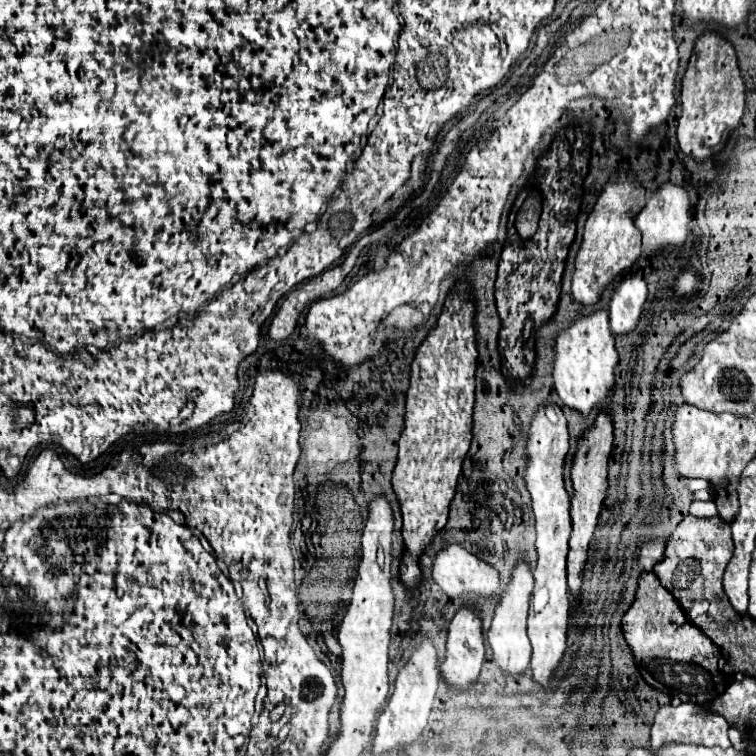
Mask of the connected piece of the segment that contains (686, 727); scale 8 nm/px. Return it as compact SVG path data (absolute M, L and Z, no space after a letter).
M687 702L687 704L679 704L679 706L663 706L657 714L655 714L655 722L651 728L651 746L653 750L661 750L667 744L703 744L703 746L719 746L719 748L729 748L731 740L727 736L729 732L729 724L723 716L713 714L709 710L705 710L699 704Z

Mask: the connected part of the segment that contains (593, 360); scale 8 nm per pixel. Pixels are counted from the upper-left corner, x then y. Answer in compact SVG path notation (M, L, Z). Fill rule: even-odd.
M597 310L587 316L577 316L575 324L563 330L555 340L553 380L561 402L567 408L579 412L581 416L589 416L589 412L595 406L613 396L617 362L619 356L615 350L615 338L609 328L607 310Z

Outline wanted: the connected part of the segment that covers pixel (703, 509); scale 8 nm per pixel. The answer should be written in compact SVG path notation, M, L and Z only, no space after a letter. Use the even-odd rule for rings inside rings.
M695 500L695 502L691 504L689 512L691 512L693 516L699 516L699 518L715 516L715 514L717 514L717 506L715 506L715 502L699 502L699 500Z

